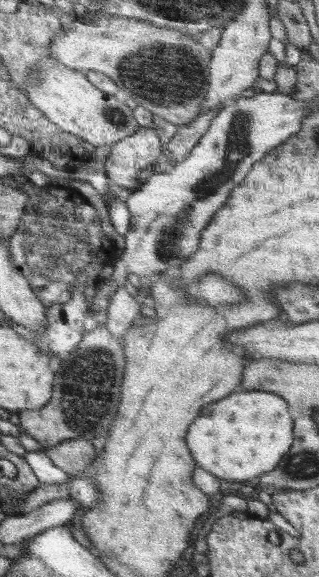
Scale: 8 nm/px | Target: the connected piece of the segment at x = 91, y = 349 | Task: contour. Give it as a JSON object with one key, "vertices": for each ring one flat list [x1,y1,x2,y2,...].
{"vertices":[[105,325,82,336,78,347,63,356,55,374,53,400,40,410,19,412,21,432,37,440,44,450,69,439,92,441,97,436,107,438,111,422,121,402,121,380,123,376,123,348,119,340,111,336]]}

